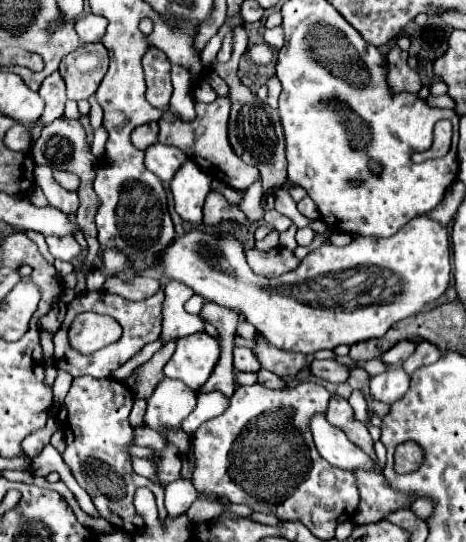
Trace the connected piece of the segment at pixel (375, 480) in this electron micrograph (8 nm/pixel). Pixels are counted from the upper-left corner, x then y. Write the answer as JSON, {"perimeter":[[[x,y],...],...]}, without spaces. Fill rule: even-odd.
{"perimeter":[[[353,470],[359,488],[359,506],[353,514],[353,524],[373,524],[383,520],[389,512],[409,506],[413,500],[395,492],[381,472],[377,470]]]}

